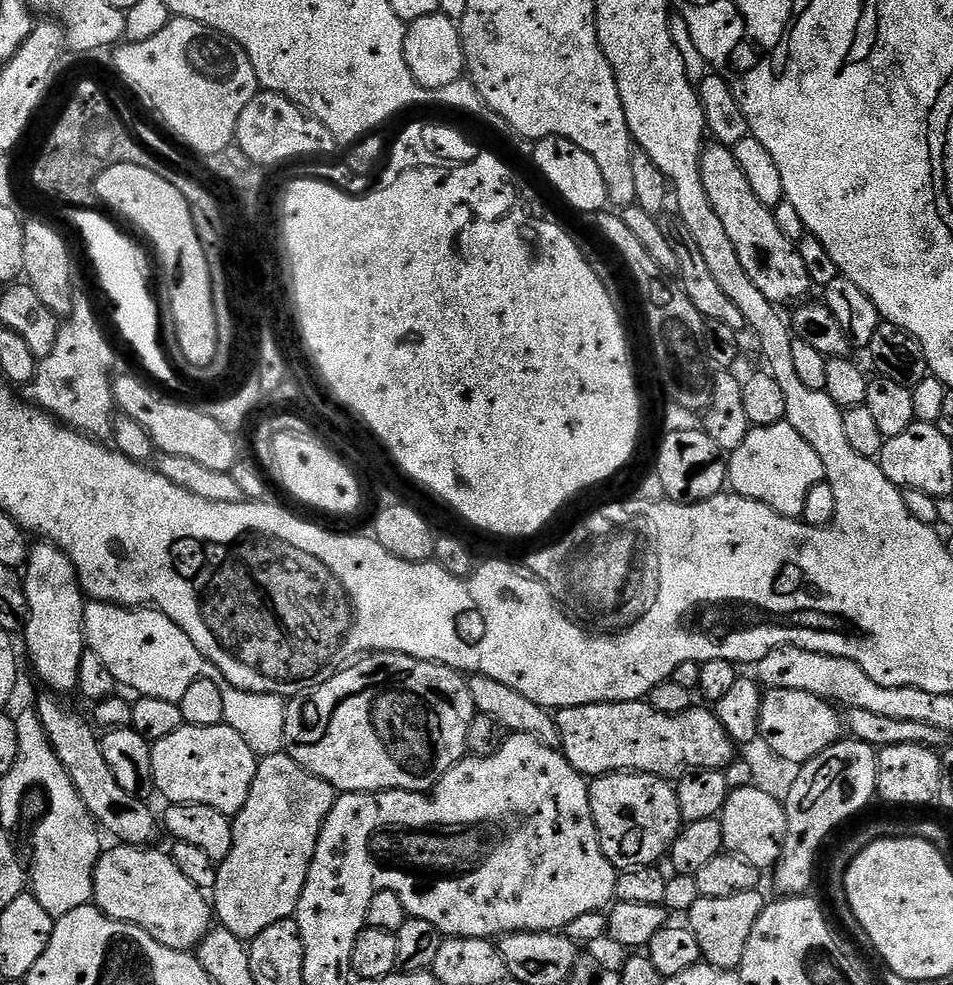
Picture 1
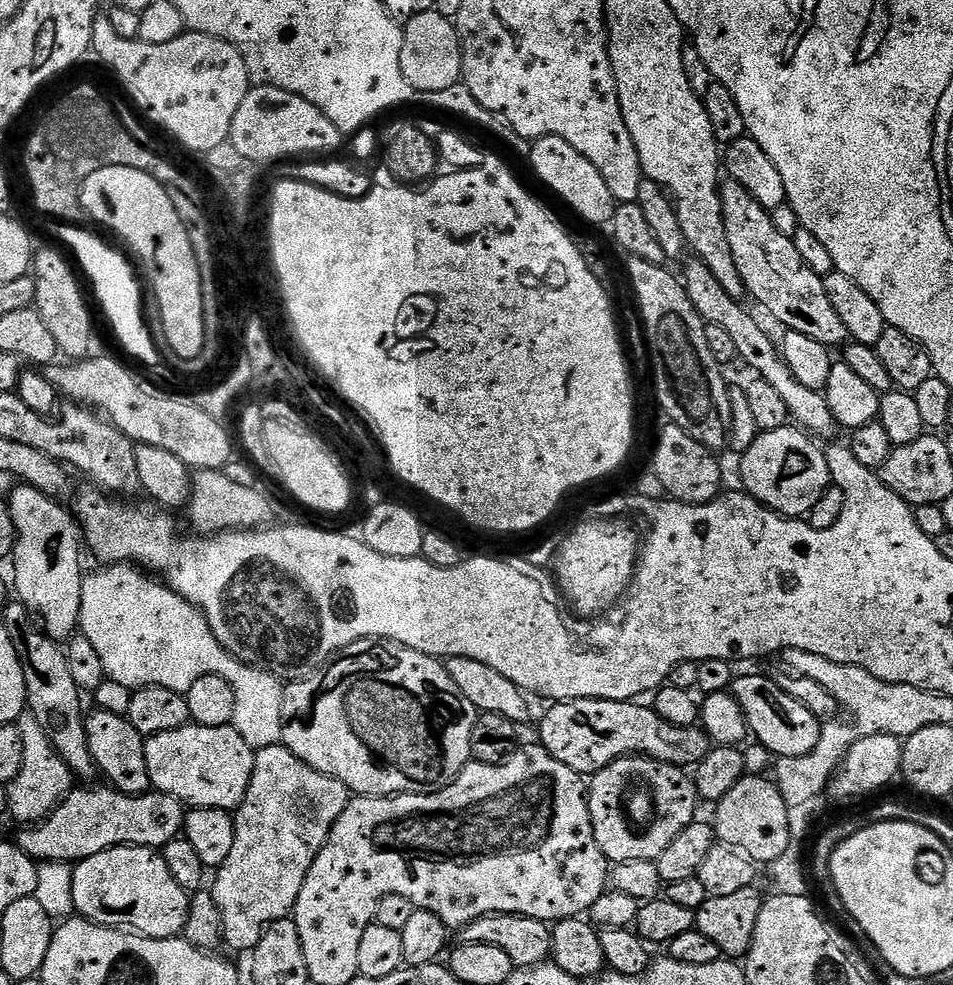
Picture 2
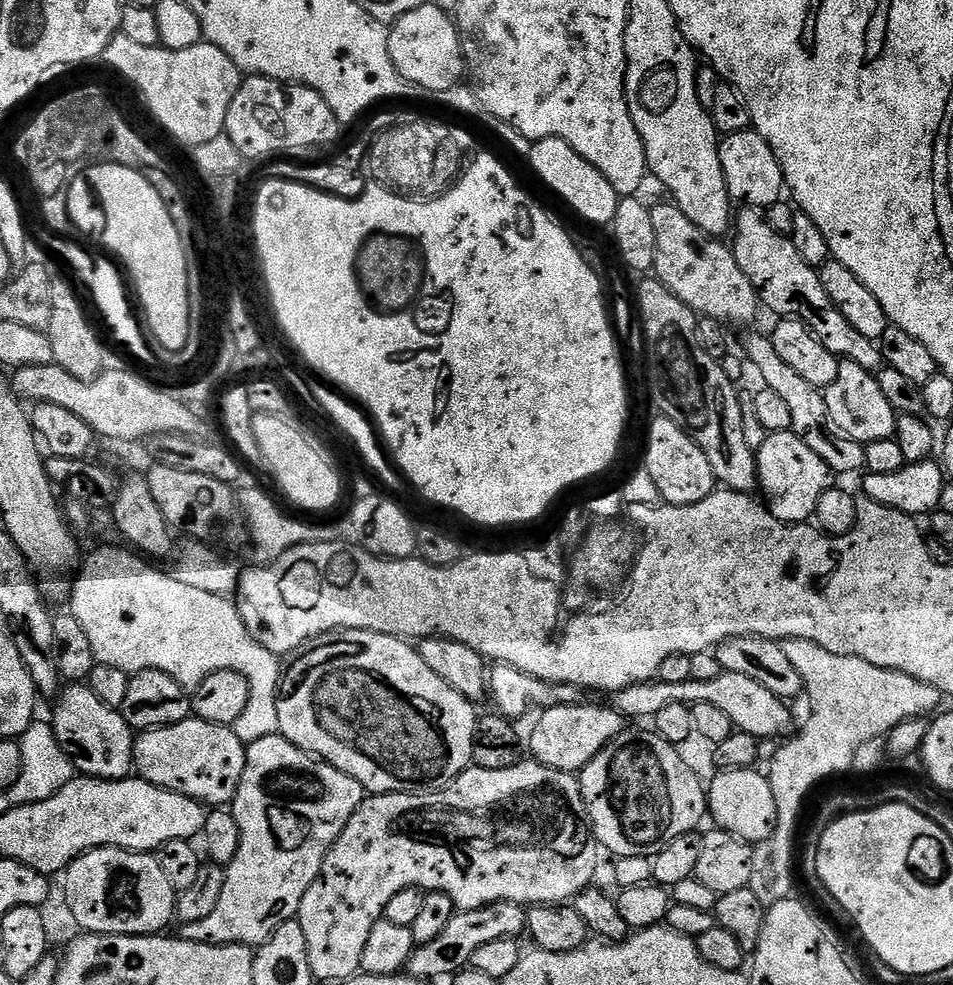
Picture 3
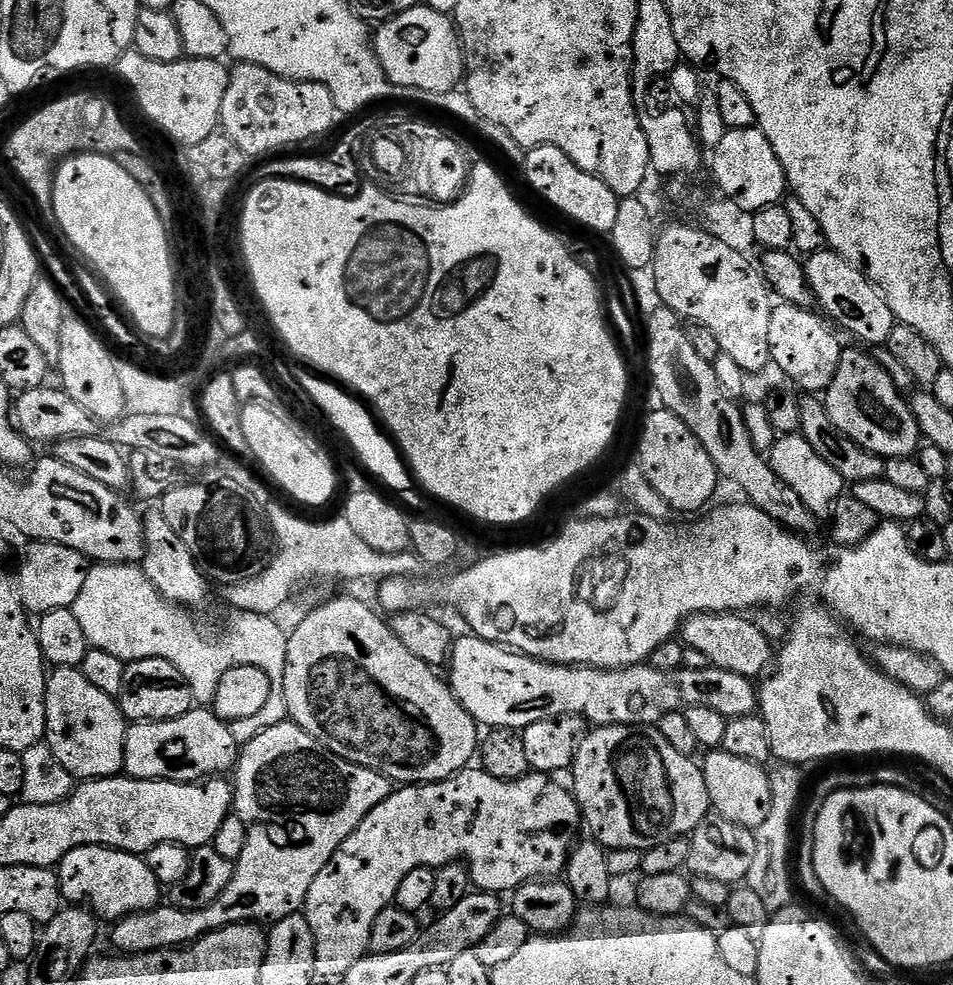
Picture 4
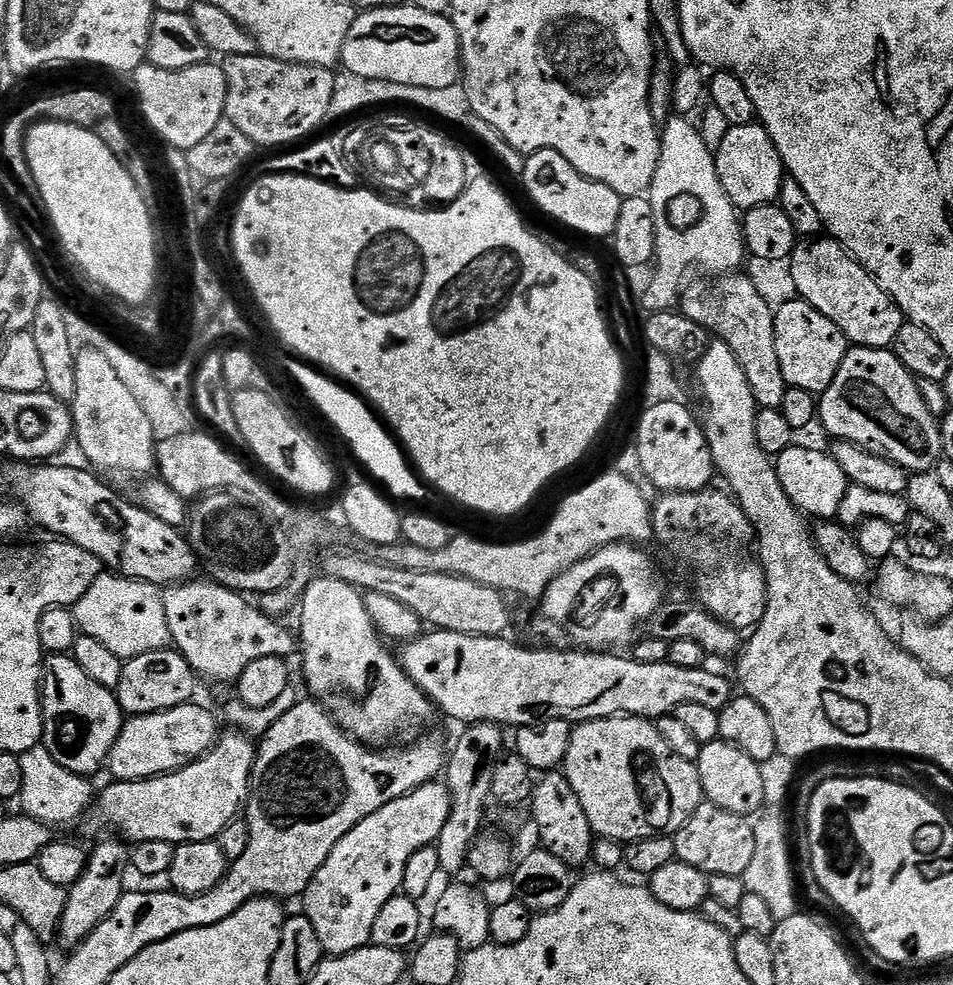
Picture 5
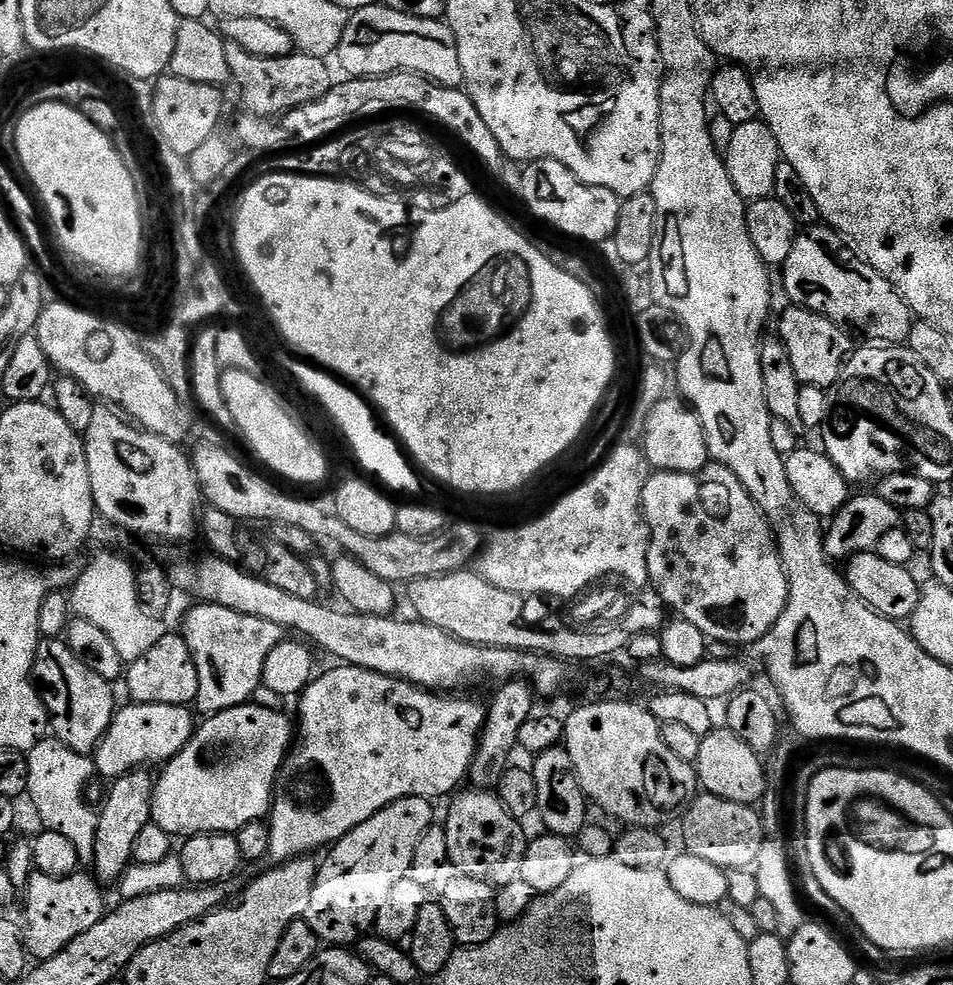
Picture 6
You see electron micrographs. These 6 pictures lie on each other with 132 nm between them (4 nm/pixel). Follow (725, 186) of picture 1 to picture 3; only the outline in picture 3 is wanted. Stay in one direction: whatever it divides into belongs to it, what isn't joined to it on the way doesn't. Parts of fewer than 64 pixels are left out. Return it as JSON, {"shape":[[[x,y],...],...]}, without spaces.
{"shape":[[[741,207],[734,216],[734,232],[735,228],[736,237],[730,240],[732,253],[738,266],[742,266],[742,274],[746,274],[755,286],[761,305],[766,310],[768,308],[780,318],[800,319],[827,350],[840,359],[854,361],[871,372],[883,367],[879,345],[846,322],[823,289],[819,271],[802,259],[791,238],[776,232],[774,226],[768,224],[767,215],[761,209]]]}

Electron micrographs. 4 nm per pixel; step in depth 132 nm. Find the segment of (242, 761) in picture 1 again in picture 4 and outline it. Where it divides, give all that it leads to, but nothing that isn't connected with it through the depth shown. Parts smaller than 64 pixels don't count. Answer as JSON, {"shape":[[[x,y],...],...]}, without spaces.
{"shape":[[[204,706],[166,722],[132,724],[124,743],[124,772],[133,780],[169,780],[194,784],[233,771],[238,759],[238,741],[231,727]]]}

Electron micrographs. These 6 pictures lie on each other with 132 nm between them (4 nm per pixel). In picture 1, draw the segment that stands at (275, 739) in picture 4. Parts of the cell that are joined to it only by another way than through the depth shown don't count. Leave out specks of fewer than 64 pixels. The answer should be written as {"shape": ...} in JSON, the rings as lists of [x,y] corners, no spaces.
{"shape":[[[284,752],[265,756],[257,763],[246,806],[242,806],[242,810],[235,813],[232,820],[234,842],[228,857],[219,861],[218,882],[214,889],[215,919],[223,928],[230,930],[230,934],[250,942],[262,934],[266,926],[274,926],[274,922],[295,917],[298,898],[302,898],[302,886],[306,886],[306,874],[314,858],[316,843],[330,810],[336,805],[337,795],[331,784],[321,776],[308,772]]]}

